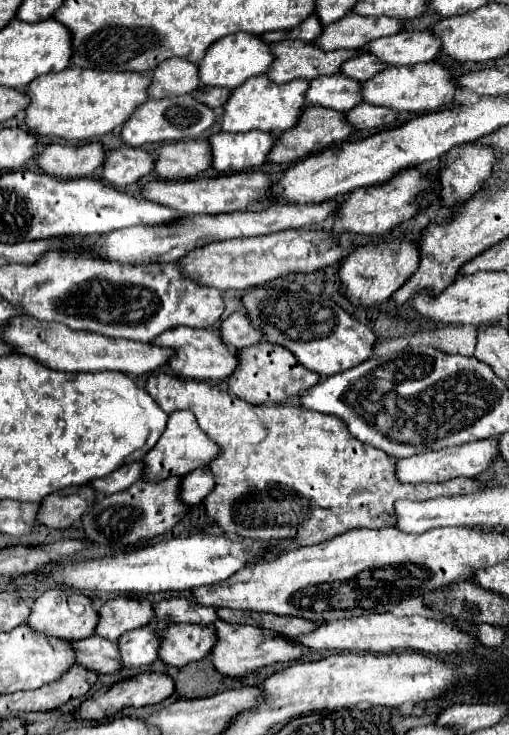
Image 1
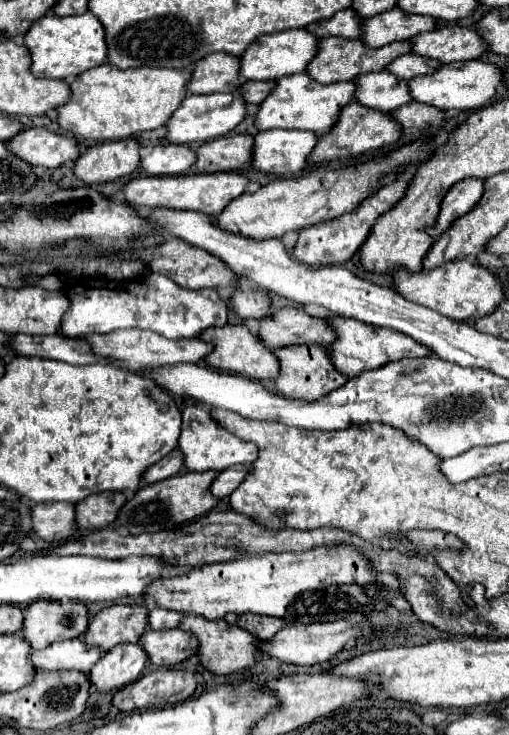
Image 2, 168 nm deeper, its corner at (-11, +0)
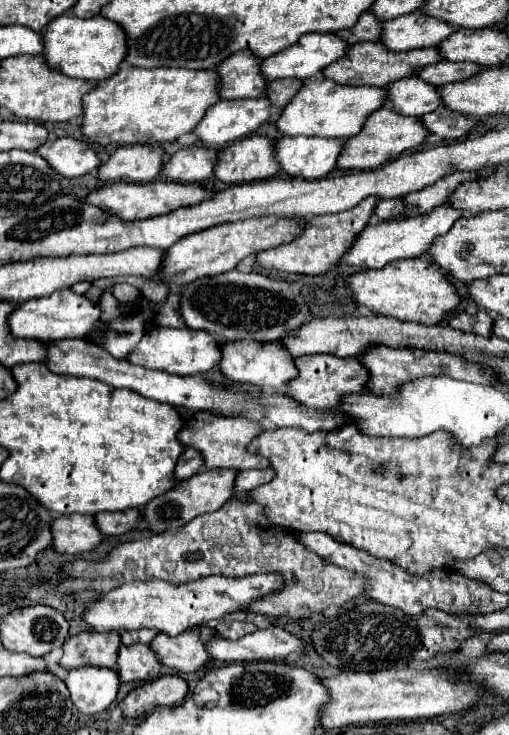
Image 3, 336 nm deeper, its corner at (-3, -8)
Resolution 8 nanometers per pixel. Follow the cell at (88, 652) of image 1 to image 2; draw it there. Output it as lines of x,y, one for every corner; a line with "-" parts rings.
81,637
51,643
49,647
31,651
29,655
35,669
45,669
45,671
77,669
85,675
91,671
91,665
99,661
99,657
101,657
101,649
85,645

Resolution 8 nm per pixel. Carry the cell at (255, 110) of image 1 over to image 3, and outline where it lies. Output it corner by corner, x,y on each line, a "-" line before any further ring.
307,79
299,93
283,107
275,127
283,135
307,135
307,137
337,137
347,139
361,131
369,113
383,105
385,91
379,87
347,87
329,79

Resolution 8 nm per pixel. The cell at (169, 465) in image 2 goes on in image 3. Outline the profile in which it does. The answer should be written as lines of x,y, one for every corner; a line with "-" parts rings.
185,449
175,465
175,479
181,481
181,479
189,479
191,475
195,475
203,465
203,459
201,455
195,451
195,449

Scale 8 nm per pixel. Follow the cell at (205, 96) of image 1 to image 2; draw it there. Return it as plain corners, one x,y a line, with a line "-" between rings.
247,81
239,91
247,97
247,103
261,103
275,89
277,81

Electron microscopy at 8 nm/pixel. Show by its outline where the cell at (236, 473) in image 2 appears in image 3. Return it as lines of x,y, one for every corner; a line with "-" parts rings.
247,469
243,473
237,473
233,489
235,489
235,493
251,491
251,489
255,489
255,487
271,481
271,477
273,477
271,469
263,469
263,471
259,471
259,469

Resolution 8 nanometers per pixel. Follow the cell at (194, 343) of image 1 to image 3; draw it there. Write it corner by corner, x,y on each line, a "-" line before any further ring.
239,339
239,341
223,341
221,343
221,371
227,379
241,383
241,385
255,385
261,389
275,389
281,391
287,381
291,381
297,371
293,365
293,359
289,353
279,343
261,343
261,341
251,341
251,339

